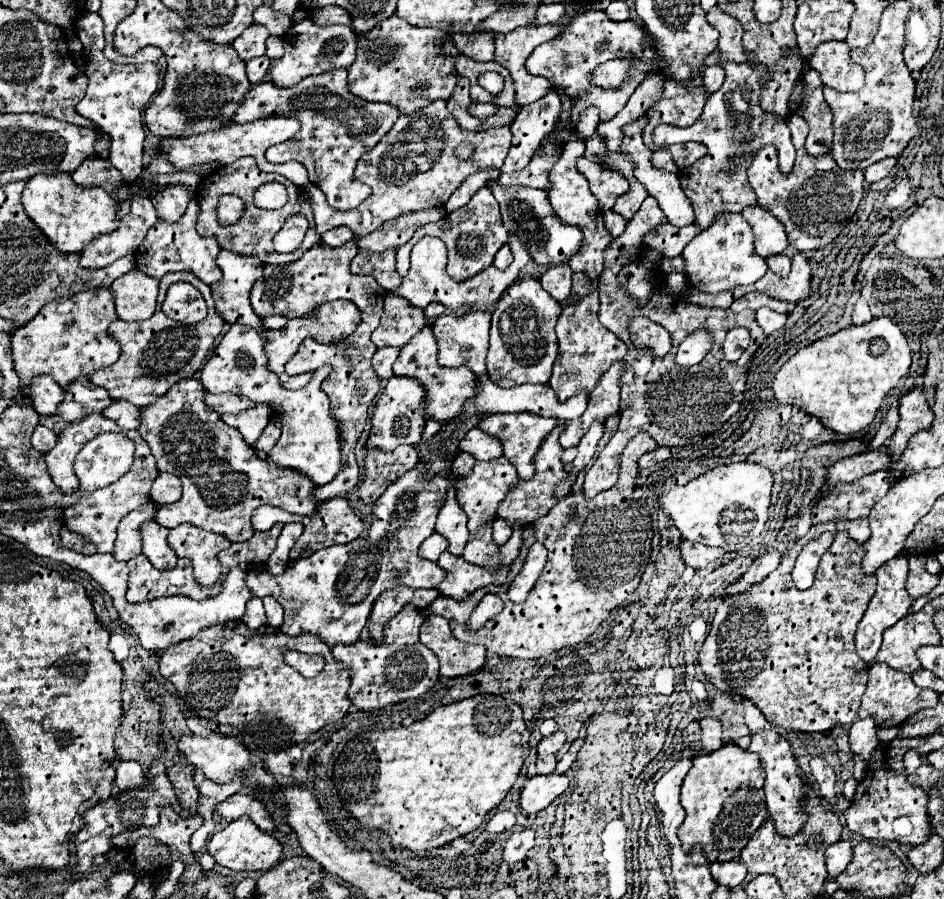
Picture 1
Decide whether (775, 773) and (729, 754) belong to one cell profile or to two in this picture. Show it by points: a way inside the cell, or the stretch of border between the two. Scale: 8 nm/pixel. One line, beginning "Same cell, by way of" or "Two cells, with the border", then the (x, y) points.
Two cells, with the border (746, 750), (755, 753), (759, 757), (760, 767), (765, 775), (763, 790), (765, 793), (765, 804), (769, 809), (769, 818)

